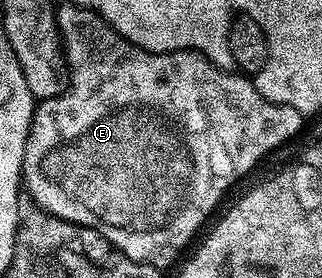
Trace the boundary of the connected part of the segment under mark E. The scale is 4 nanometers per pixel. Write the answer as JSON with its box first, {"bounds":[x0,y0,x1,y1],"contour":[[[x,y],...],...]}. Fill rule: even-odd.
{"bounds":[21,34,303,259],"contour":[[[85,34],[75,36],[67,36],[63,39],[64,65],[67,67],[67,85],[65,90],[54,98],[43,98],[36,103],[33,111],[33,122],[29,125],[29,139],[25,145],[25,155],[23,156],[23,168],[21,169],[21,177],[23,179],[24,189],[29,190],[28,197],[40,207],[41,210],[47,211],[49,214],[59,216],[68,222],[74,222],[80,226],[89,226],[92,230],[98,230],[104,238],[112,243],[117,250],[121,250],[129,259],[133,254],[165,254],[165,246],[161,246],[161,242],[173,242],[173,238],[185,238],[185,234],[189,234],[189,230],[194,230],[197,234],[207,224],[206,220],[201,218],[201,214],[212,217],[216,211],[215,208],[225,194],[225,190],[229,189],[233,182],[237,182],[260,158],[265,158],[272,152],[276,146],[284,144],[288,138],[293,138],[301,130],[301,122],[303,115],[295,108],[291,108],[287,104],[267,104],[264,98],[261,102],[253,102],[253,96],[247,96],[247,84],[250,79],[248,77],[237,82],[203,82],[201,78],[197,78],[197,51],[196,50],[173,50],[169,54],[149,53],[149,62],[151,62],[151,70],[153,70],[153,80],[151,82],[143,82],[143,76],[135,76],[137,80],[133,80],[133,76],[129,76],[129,70],[125,70],[123,76],[115,76],[113,74],[113,66],[111,60],[107,64],[105,58],[99,58],[99,54],[95,54],[95,50],[91,50],[89,40],[85,38]],[[225,110],[261,110],[261,114],[225,114]],[[165,118],[169,118],[169,122],[177,122],[177,126],[181,126],[181,130],[185,130],[185,134],[189,134],[189,138],[169,138],[169,146],[173,146],[173,142],[177,142],[177,146],[173,146],[173,150],[193,150],[193,162],[197,162],[197,174],[133,174],[133,142],[165,142]],[[105,226],[125,226],[125,230],[105,230]]]}

